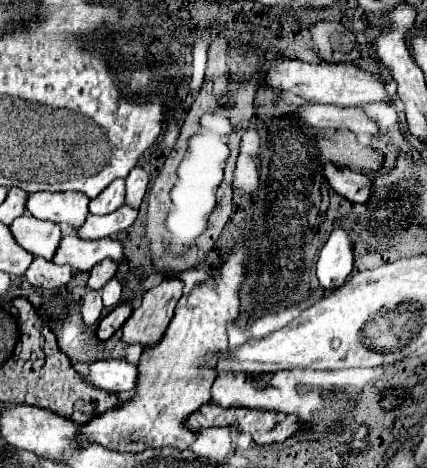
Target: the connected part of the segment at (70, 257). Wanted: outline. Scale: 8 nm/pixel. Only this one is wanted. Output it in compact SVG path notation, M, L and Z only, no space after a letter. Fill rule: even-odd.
M67 231L61 239L61 245L53 257L57 265L71 265L79 271L89 271L95 263L111 257L113 261L121 261L123 243L111 237L105 239L81 239L77 233Z

